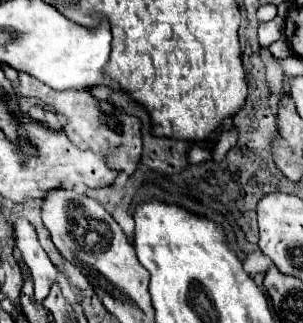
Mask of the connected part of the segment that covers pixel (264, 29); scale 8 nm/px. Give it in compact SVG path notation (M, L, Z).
M273 18L269 22L259 22L259 44L269 48L273 42L283 38L283 18Z

